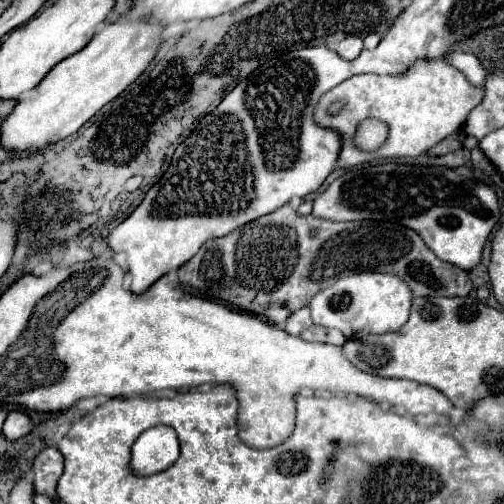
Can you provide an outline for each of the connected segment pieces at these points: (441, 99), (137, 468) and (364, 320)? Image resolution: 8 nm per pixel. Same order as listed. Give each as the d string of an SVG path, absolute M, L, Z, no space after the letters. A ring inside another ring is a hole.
M420 59L402 75L354 75L338 87L330 89L322 95L314 109L314 121L320 127L338 129L342 137L342 147L338 155L338 167L354 167L368 163L372 159L400 159L400 157L420 157L430 147L444 141L448 135L460 131L466 123L468 113L482 101L484 87L474 87L466 75L446 61L436 59ZM332 101L346 101L346 109L342 115L328 115L328 107ZM376 117L390 127L390 135L386 143L374 153L362 153L354 147L352 137L362 119Z
M162 425L144 431L132 445L130 469L134 475L154 475L178 459L178 437Z
M360 273L338 279L330 289L324 289L310 301L312 321L320 327L340 329L346 339L354 339L362 333L388 333L398 331L410 315L412 293L408 285L386 273Z

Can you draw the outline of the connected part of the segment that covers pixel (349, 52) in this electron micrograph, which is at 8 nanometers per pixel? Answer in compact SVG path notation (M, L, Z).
M350 35L350 37L342 39L342 41L338 43L336 53L338 53L340 57L348 59L348 61L356 59L356 57L362 53L362 39L360 39L360 37L356 37L356 35Z

